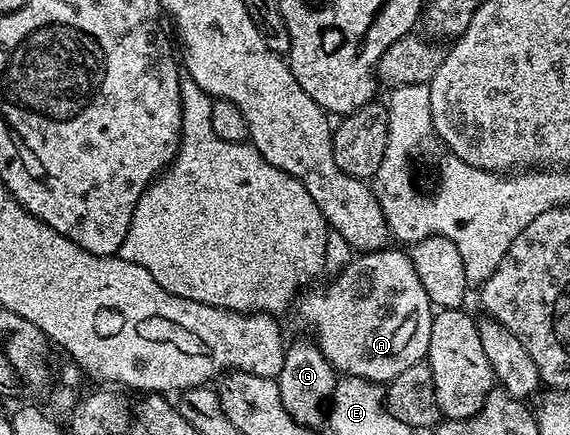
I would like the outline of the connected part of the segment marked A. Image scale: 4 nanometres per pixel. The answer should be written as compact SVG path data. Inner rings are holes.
M392 250L357 254L335 275L329 287L313 286L299 296L301 321L316 334L316 346L341 376L387 385L391 379L398 377L398 373L402 373L402 369L410 369L410 365L427 356L434 308L426 289L422 289L422 281L418 281L418 273L414 273L411 258L405 252L403 255Z

